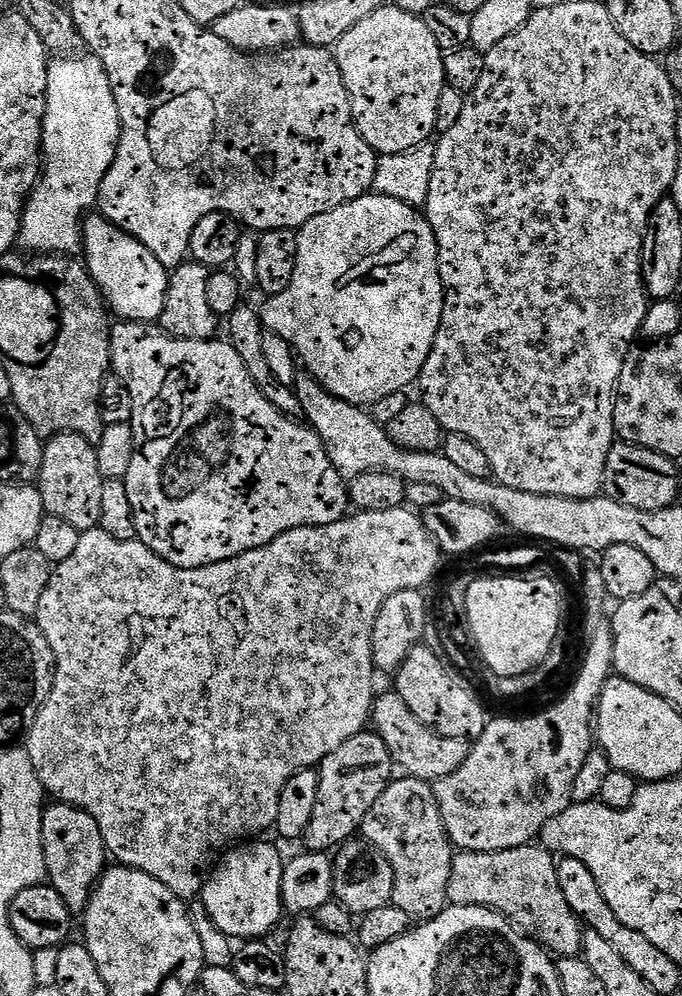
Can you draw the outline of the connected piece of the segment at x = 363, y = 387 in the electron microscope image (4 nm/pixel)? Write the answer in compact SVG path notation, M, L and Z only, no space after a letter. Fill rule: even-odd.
M369 194L367 196L360 196L356 200L349 200L348 203L338 206L334 210L330 210L326 214L317 214L314 218L310 218L310 222L306 222L296 232L296 265L294 266L294 278L290 282L290 286L285 290L278 298L280 304L276 308L276 320L267 321L266 328L269 332L277 332L281 338L287 340L292 345L297 357L301 361L304 360L308 363L307 371L311 373L313 377L323 378L325 376L328 379L326 381L326 388L333 396L338 399L347 400L349 402L355 402L360 406L371 406L376 403L377 400L386 398L390 394L395 392L402 392L411 389L411 384L415 385L420 379L420 372L426 366L426 358L430 358L430 350L434 346L434 338L438 334L438 326L442 322L442 310L444 309L444 283L440 277L440 251L438 250L438 242L436 241L436 235L434 230L430 226L427 215L421 209L412 208L406 202L398 202L398 198L390 198L389 196L377 196L375 194ZM355 376L360 376L360 384L344 384L347 380L352 380Z

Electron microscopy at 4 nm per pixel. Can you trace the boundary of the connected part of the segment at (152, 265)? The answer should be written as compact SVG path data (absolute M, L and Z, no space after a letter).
M92 214L82 225L82 255L89 276L96 282L96 287L102 290L102 295L110 305L111 311L120 315L124 322L156 322L159 321L162 310L166 306L168 293L169 269L164 269L165 261L149 254L141 240L136 240L130 233L125 232L119 224L112 224L103 214Z

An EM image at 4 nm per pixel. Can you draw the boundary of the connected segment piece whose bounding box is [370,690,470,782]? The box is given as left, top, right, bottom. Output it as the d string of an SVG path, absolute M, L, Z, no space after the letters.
M395 690L384 692L375 697L372 714L370 717L371 727L376 735L386 742L388 752L392 755L393 765L397 769L405 768L407 775L414 780L425 782L437 782L455 777L456 772L466 762L470 751L470 744L467 740L458 738L446 738L427 728L418 717L402 702L402 698Z

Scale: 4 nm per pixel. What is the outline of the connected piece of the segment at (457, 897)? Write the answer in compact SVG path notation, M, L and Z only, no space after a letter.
M523 844L520 848L501 852L461 851L452 864L448 899L452 904L493 908L519 925L525 933L536 932L535 939L549 953L560 958L579 957L584 946L581 921L562 894L553 853L547 847L536 847Z

